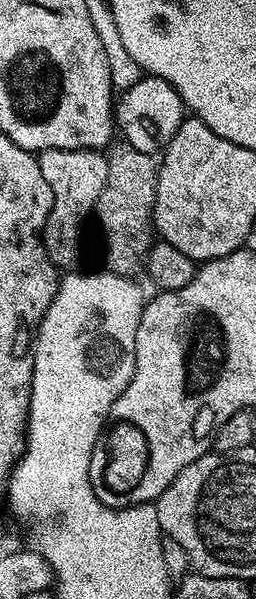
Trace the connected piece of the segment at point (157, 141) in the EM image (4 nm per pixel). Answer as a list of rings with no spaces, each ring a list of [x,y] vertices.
[[[145,74],[134,85],[130,85],[130,89],[119,92],[114,103],[114,123],[119,134],[120,131],[124,134],[123,142],[151,156],[163,152],[174,133],[178,133],[184,124],[185,118],[186,108],[174,85],[156,75]]]

